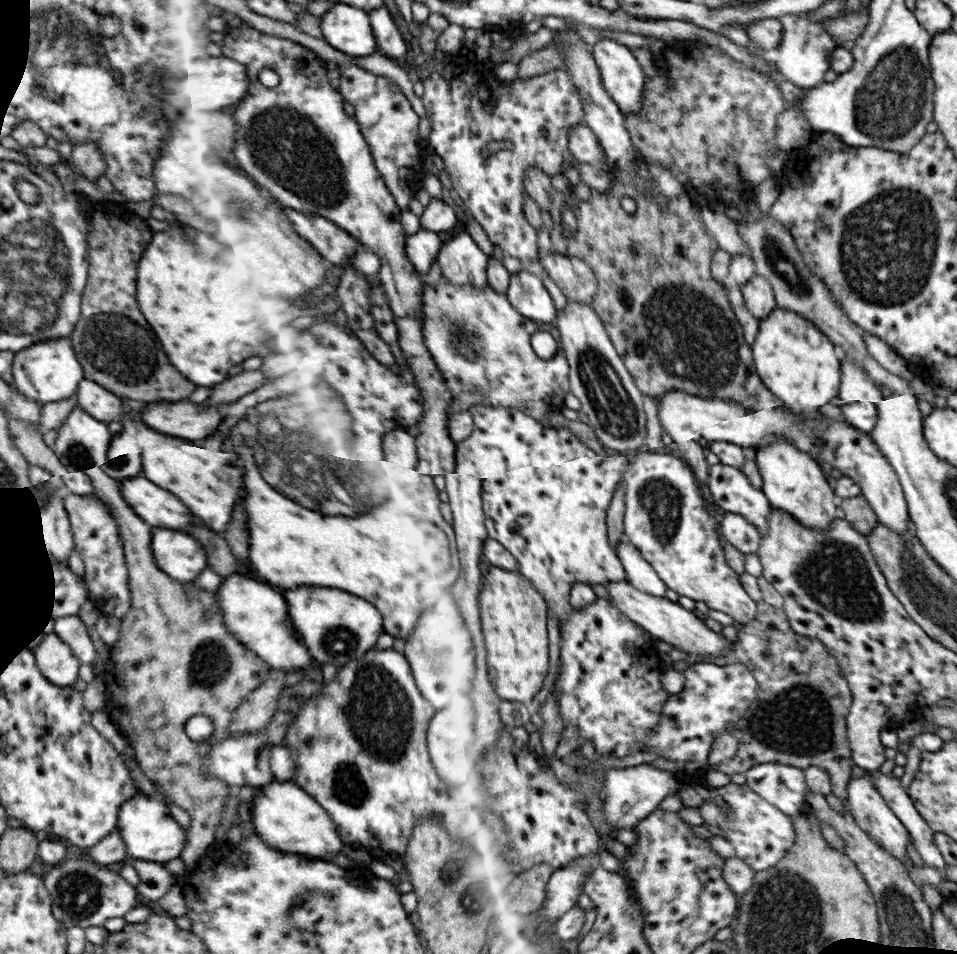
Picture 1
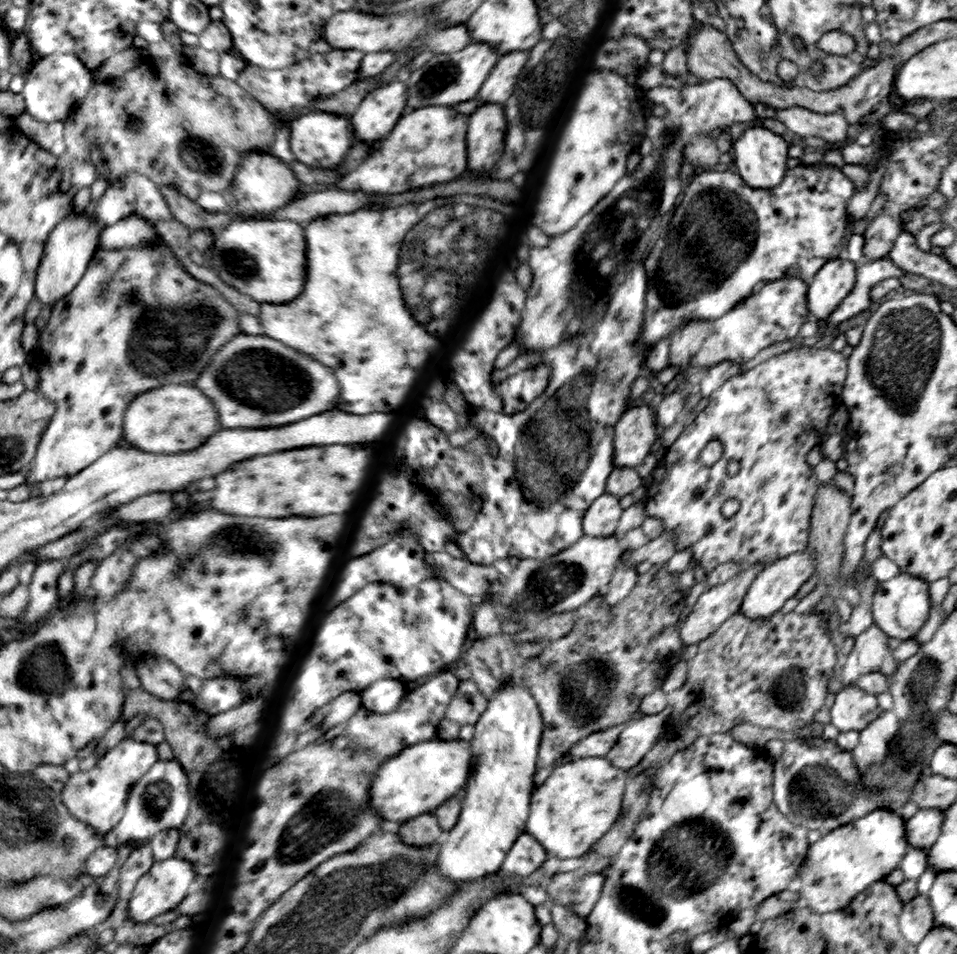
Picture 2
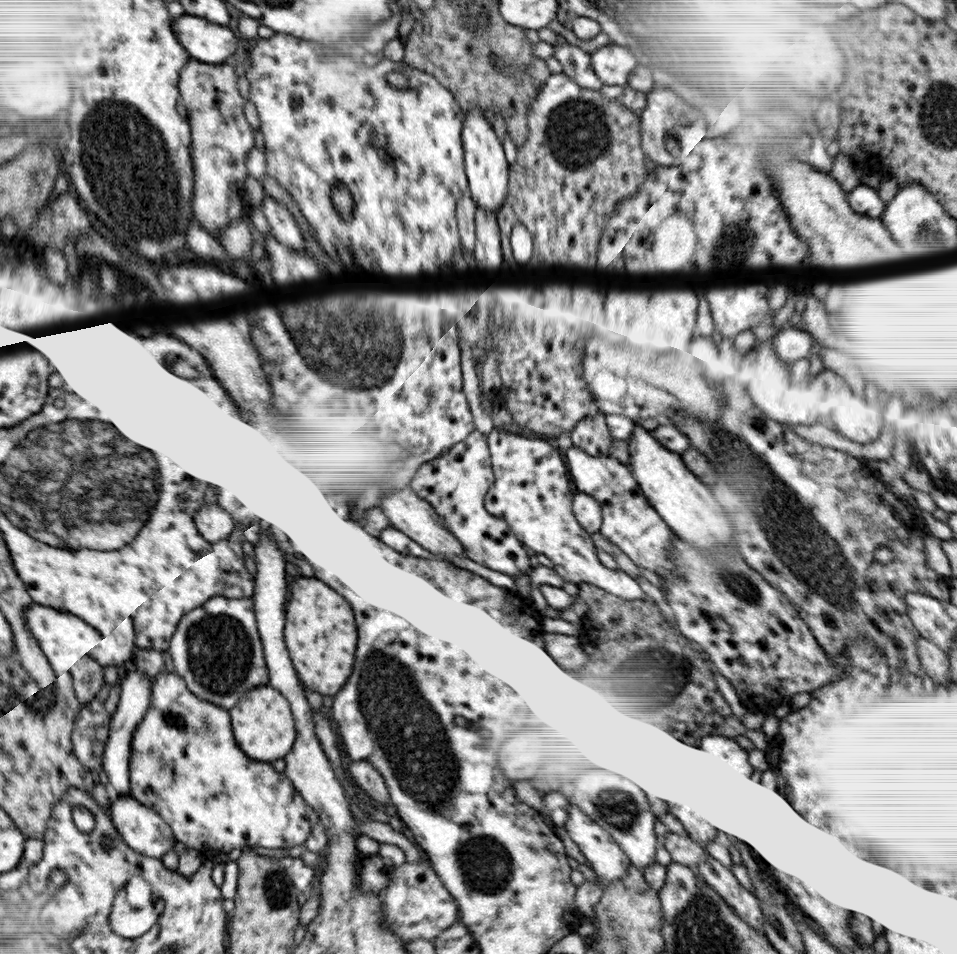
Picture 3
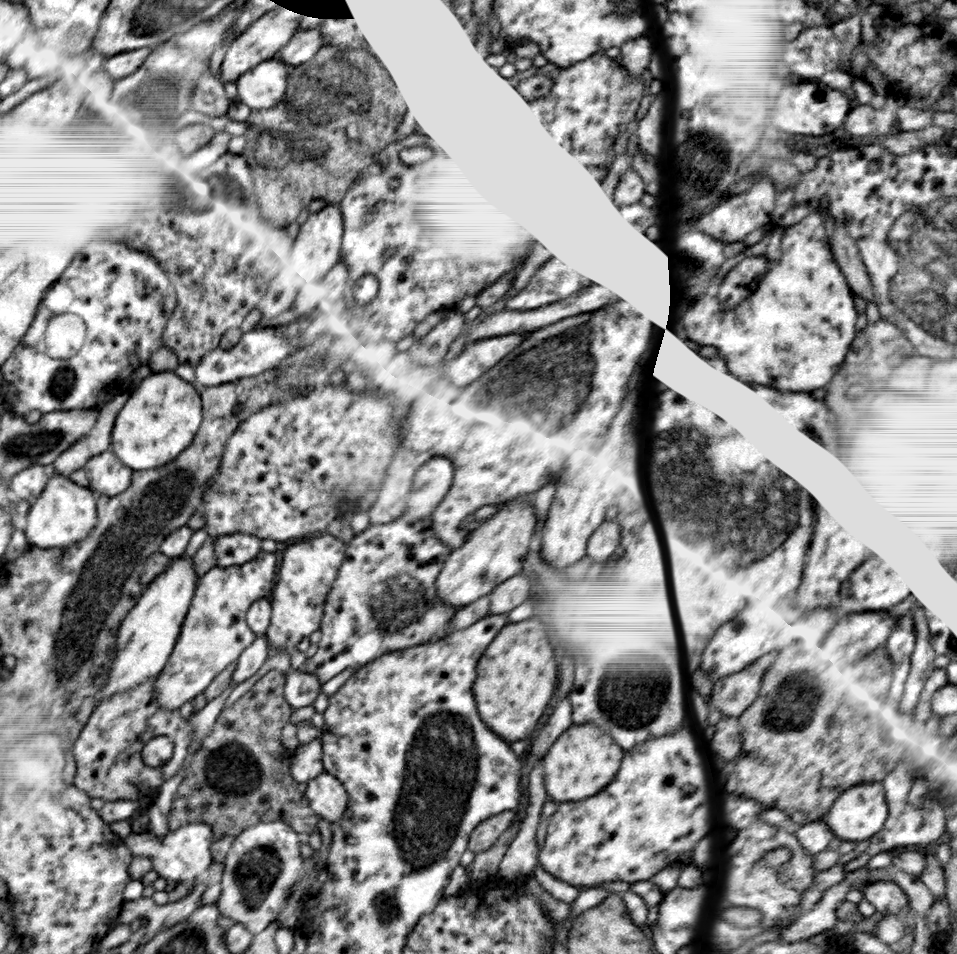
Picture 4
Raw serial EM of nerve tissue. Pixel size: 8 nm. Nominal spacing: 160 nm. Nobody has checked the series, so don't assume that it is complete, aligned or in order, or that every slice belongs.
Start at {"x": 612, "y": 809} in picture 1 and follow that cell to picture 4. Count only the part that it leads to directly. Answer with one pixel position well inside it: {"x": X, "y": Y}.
{"x": 326, "y": 795}

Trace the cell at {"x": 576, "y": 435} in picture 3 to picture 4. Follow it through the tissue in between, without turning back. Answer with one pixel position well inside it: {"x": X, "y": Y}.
{"x": 233, "y": 549}

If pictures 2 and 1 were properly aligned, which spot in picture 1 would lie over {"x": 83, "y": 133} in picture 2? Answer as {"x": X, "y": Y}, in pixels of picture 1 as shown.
{"x": 191, "y": 801}

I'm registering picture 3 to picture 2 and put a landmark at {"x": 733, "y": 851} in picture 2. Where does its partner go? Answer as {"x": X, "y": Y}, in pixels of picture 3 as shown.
{"x": 750, "y": 191}

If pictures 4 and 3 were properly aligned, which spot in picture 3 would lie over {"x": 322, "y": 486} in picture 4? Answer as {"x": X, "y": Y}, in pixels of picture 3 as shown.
{"x": 515, "y": 390}

